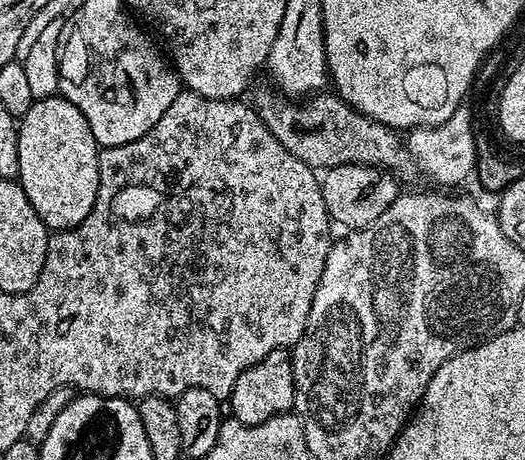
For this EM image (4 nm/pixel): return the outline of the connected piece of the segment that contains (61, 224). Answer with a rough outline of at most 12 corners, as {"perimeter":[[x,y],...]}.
{"perimeter":[[62,97],[18,120],[19,173],[52,232],[99,188],[89,121]]}

